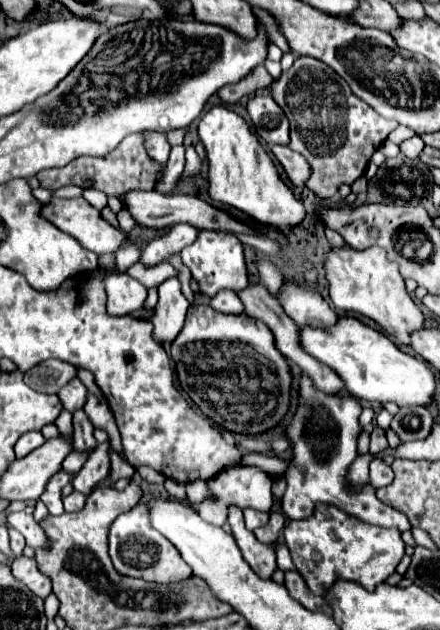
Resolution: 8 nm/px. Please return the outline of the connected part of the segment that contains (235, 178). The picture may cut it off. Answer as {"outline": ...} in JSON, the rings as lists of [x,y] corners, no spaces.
{"outline":[[[227,105],[211,107],[199,121],[199,137],[207,149],[209,169],[209,195],[213,201],[227,203],[251,215],[255,221],[279,227],[283,233],[303,221],[305,207],[293,197],[291,189],[281,181],[275,163],[265,153],[257,135],[251,133],[243,117]]]}

